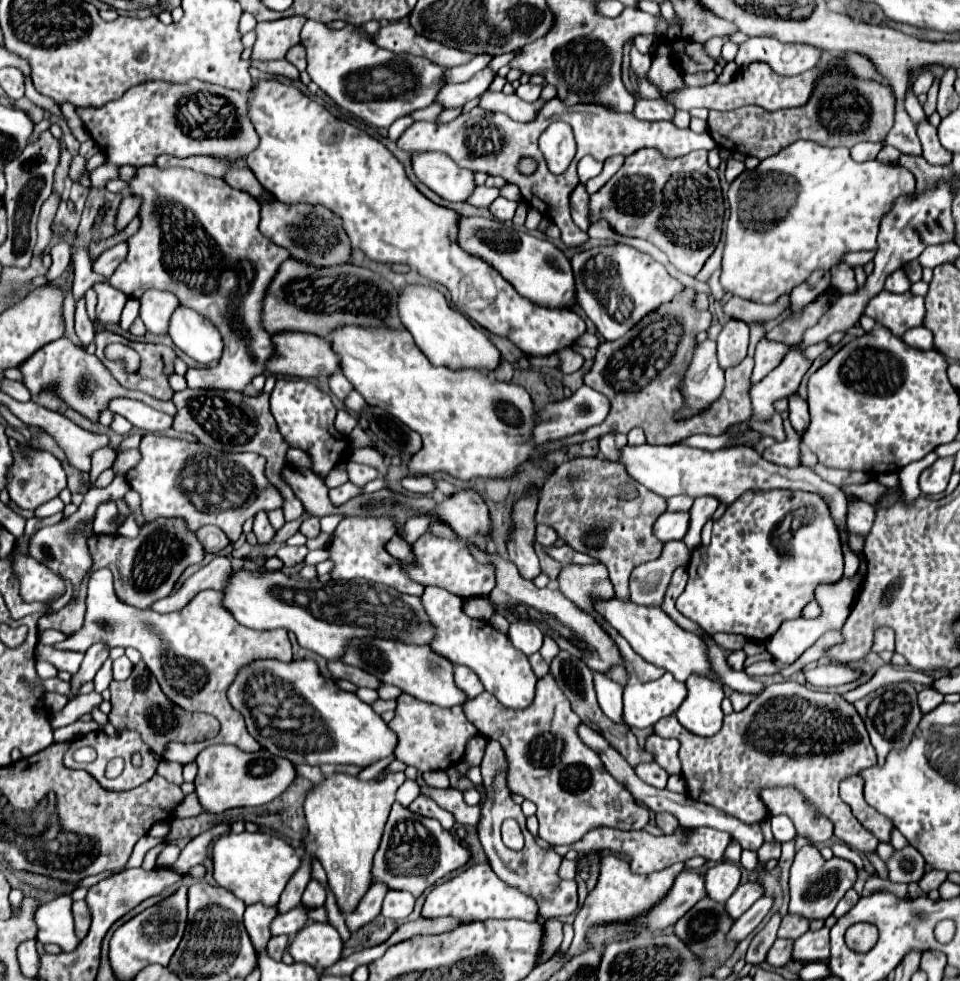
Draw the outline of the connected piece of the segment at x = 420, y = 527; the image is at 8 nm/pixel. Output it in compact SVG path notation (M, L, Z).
M412 517L406 523L406 541L414 543L418 537L422 537L422 533L426 533L430 523L430 517Z

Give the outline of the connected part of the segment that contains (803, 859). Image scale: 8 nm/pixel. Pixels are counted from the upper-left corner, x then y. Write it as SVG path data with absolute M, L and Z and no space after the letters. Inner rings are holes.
M806 845L796 853L794 863L790 867L790 907L788 907L788 913L804 917L808 921L826 919L828 915L832 915L834 907L844 897L844 893L854 885L854 881L856 881L856 869L850 861L844 861L838 857L824 861L820 851L814 845Z

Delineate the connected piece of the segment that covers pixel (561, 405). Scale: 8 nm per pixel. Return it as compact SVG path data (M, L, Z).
M582 385L572 397L556 401L556 403L548 403L544 409L538 411L538 425L534 429L534 441L536 445L542 445L546 441L558 441L558 439L572 437L574 433L584 433L586 429L600 425L608 417L608 413L610 413L610 401L602 393Z

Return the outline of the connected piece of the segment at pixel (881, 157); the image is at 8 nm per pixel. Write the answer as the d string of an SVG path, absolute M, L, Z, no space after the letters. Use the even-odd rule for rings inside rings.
M885 145L882 147L876 159L878 159L878 161L882 161L883 163L890 164L890 163L897 163L899 157L900 152L896 148Z

